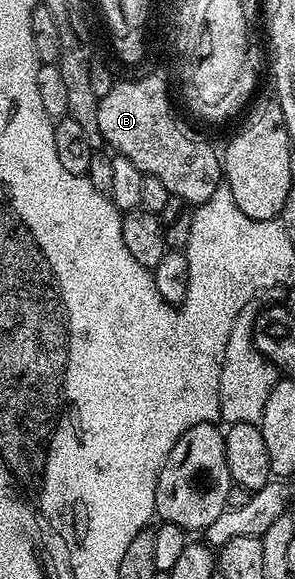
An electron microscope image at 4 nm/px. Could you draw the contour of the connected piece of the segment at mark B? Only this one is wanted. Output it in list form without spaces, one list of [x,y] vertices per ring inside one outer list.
[[[130,78],[130,80],[119,79],[115,82],[112,90],[108,90],[108,94],[101,96],[98,101],[98,129],[103,141],[107,145],[110,143],[117,155],[128,158],[132,166],[142,171],[143,177],[151,176],[160,179],[171,196],[180,197],[187,205],[197,206],[208,202],[223,183],[222,165],[216,164],[214,156],[210,153],[214,144],[209,139],[205,140],[204,135],[198,132],[190,136],[190,132],[185,132],[178,121],[170,116],[169,104],[166,104],[166,95],[158,80],[139,81]]]

